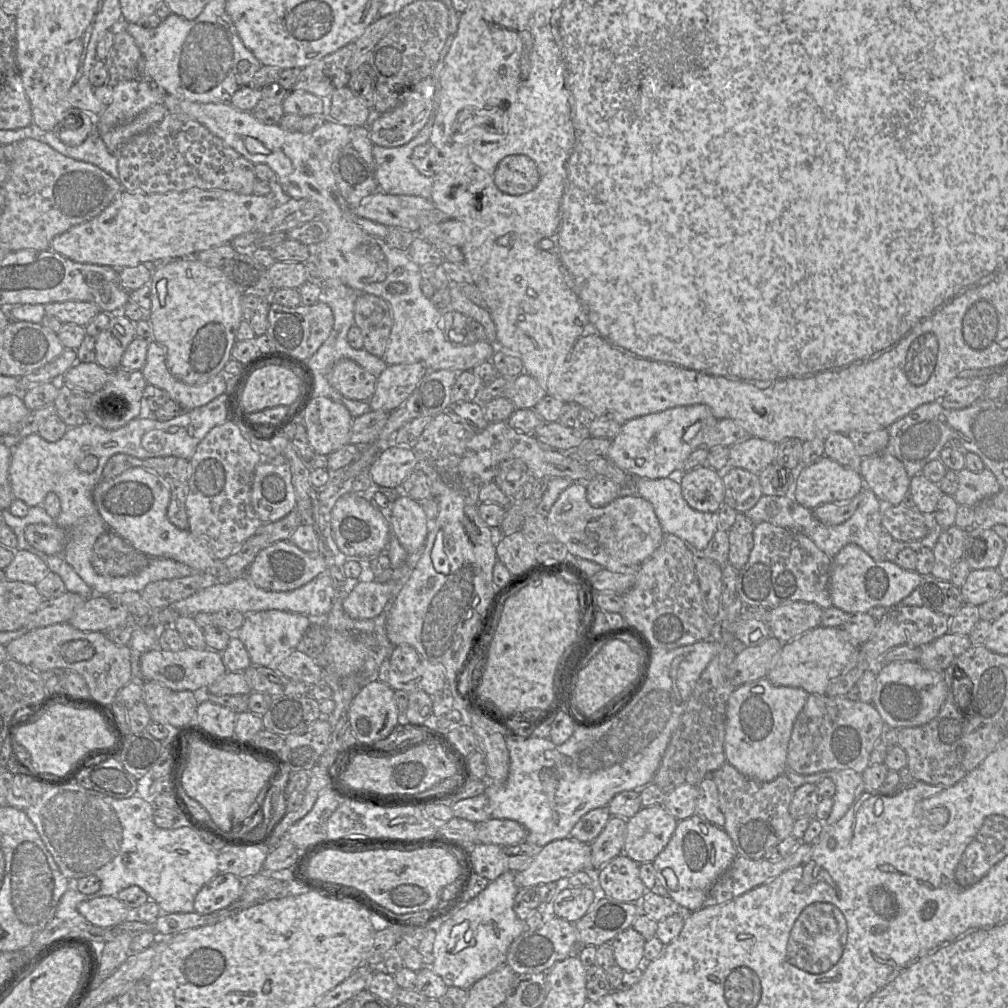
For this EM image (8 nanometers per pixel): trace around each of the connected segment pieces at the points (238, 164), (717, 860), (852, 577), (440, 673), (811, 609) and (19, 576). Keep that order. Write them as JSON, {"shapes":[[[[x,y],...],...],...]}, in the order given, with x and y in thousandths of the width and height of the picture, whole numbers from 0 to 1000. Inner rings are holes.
{"shapes":[[[[166,112],[160,121],[120,143],[115,155],[118,181],[127,189],[149,192],[199,187],[252,191],[252,163],[184,113]]],[[[688,808],[673,815],[664,836],[647,856],[652,875],[685,906],[698,900],[705,879],[731,849],[729,839],[717,821]]],[[[847,539],[838,541],[826,554],[823,563],[822,588],[826,602],[845,610],[860,608],[869,601],[890,601],[911,582],[914,570],[909,565],[898,565],[888,558],[868,557]]],[[[384,653],[377,661],[374,674],[384,678],[392,686],[421,686],[429,690],[442,681],[442,664],[438,659],[431,659],[418,653],[409,667],[397,668]]],[[[785,597],[766,603],[761,617],[764,630],[782,638],[813,621],[816,605],[811,599],[801,597]]],[[[15,546],[11,559],[4,564],[6,574],[36,580],[50,567],[48,562],[35,550]]]]}

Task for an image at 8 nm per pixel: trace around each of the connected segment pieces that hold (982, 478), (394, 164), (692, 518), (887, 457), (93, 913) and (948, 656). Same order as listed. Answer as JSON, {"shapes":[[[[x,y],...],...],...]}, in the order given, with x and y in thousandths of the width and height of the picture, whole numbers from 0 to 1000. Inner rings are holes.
{"shapes":[[[[956,463],[949,468],[949,474],[950,484],[945,493],[951,501],[965,503],[993,486],[989,474],[978,463],[973,468]]],[[[433,106],[429,109],[427,117],[416,133],[405,142],[395,146],[379,146],[371,144],[370,154],[373,159],[372,177],[376,188],[387,193],[407,193],[427,197],[430,188],[430,177],[419,174],[410,164],[408,154],[410,148],[426,140],[429,126],[433,117]]],[[[624,471],[623,480],[616,482],[615,492],[633,491],[648,502],[658,529],[671,531],[690,549],[696,548],[713,525],[711,508],[693,508],[686,504],[677,492],[673,473],[643,475]]],[[[880,448],[855,454],[852,469],[877,502],[893,500],[903,486],[904,474],[896,459]]],[[[109,888],[81,894],[76,903],[93,918],[110,920],[128,913],[135,902],[128,901],[114,888]]],[[[938,629],[915,641],[911,657],[919,664],[937,667],[944,657],[964,641],[960,630]]]]}

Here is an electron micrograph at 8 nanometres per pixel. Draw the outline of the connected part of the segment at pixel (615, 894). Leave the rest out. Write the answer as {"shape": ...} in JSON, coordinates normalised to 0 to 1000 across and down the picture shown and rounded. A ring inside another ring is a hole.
{"shape":[[[618,846],[601,856],[593,864],[593,874],[601,891],[635,896],[642,883],[635,871],[634,858]]]}

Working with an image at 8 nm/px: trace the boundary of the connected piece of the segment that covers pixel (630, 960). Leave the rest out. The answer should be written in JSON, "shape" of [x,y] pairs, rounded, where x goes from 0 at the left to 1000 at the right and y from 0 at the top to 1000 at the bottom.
{"shape":[[[627,919],[615,925],[605,935],[608,938],[611,956],[621,964],[637,959],[640,935],[638,929]]]}

